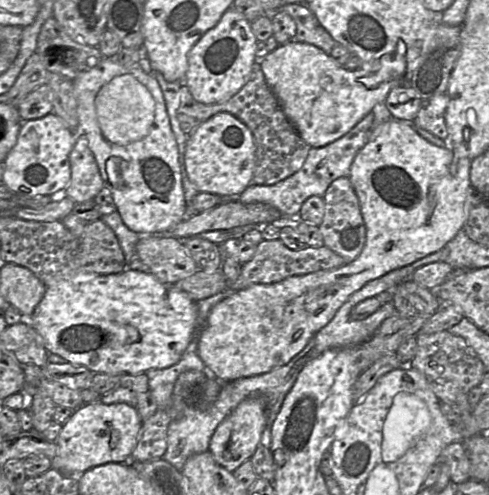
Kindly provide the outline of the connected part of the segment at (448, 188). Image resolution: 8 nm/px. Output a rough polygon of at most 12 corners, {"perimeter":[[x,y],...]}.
{"perimeter":[[391,118],[356,154],[339,268],[237,290],[198,332],[220,382],[286,365],[366,283],[433,254],[471,160]]}

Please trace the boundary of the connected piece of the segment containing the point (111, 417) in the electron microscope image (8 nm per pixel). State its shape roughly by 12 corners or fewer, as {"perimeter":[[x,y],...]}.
{"perimeter":[[84,403],[63,424],[51,468],[80,476],[128,463],[134,406]]}

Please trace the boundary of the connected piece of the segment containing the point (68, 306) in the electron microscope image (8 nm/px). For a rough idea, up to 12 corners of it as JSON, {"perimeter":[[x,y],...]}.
{"perimeter":[[151,273],[48,284],[30,323],[92,373],[176,364],[197,302]]}

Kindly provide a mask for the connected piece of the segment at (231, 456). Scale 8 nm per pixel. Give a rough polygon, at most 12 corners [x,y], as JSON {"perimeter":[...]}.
{"perimeter":[[247,398],[217,426],[208,452],[233,472],[255,453],[267,419]]}

